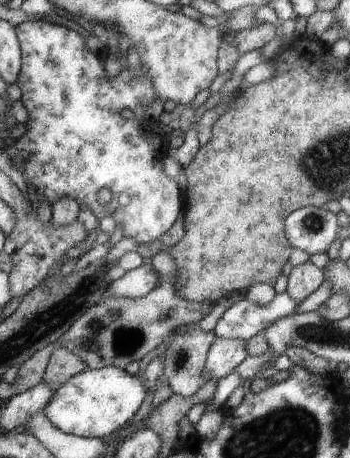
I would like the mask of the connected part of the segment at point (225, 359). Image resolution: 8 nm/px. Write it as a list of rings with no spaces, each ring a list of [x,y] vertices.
[[[215,337],[208,347],[202,367],[202,383],[226,376],[236,365],[239,365],[248,356],[246,341],[241,338]]]

